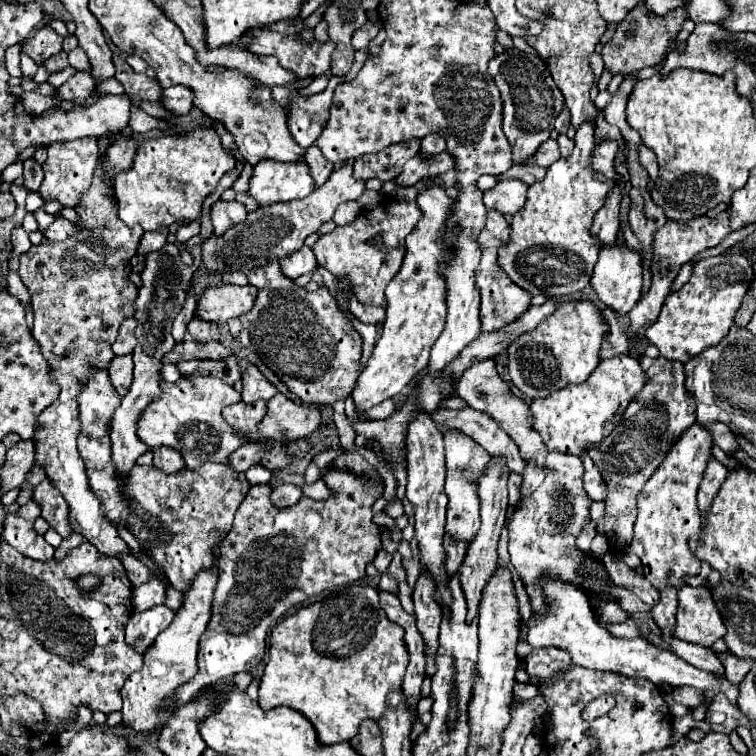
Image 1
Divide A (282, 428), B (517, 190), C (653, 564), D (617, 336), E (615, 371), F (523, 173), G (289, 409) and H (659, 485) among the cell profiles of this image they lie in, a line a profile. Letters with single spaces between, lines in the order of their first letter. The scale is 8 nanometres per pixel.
A G
B
C H
D
E
F

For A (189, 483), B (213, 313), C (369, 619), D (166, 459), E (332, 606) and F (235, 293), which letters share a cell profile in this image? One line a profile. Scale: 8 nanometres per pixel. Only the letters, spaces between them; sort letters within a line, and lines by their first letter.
A
B F
C E
D

